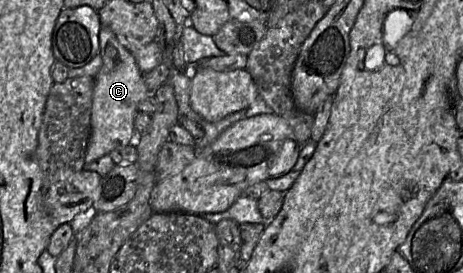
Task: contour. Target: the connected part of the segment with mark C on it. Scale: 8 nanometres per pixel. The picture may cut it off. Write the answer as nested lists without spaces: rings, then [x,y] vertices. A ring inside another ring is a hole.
[[[101,26],[99,31],[99,54],[102,57],[102,66],[94,78],[91,133],[85,163],[91,163],[110,154],[119,146],[135,142],[134,118],[139,111],[138,104],[149,93],[143,78],[144,73],[139,70],[132,53],[119,43],[109,28],[104,26]]]

